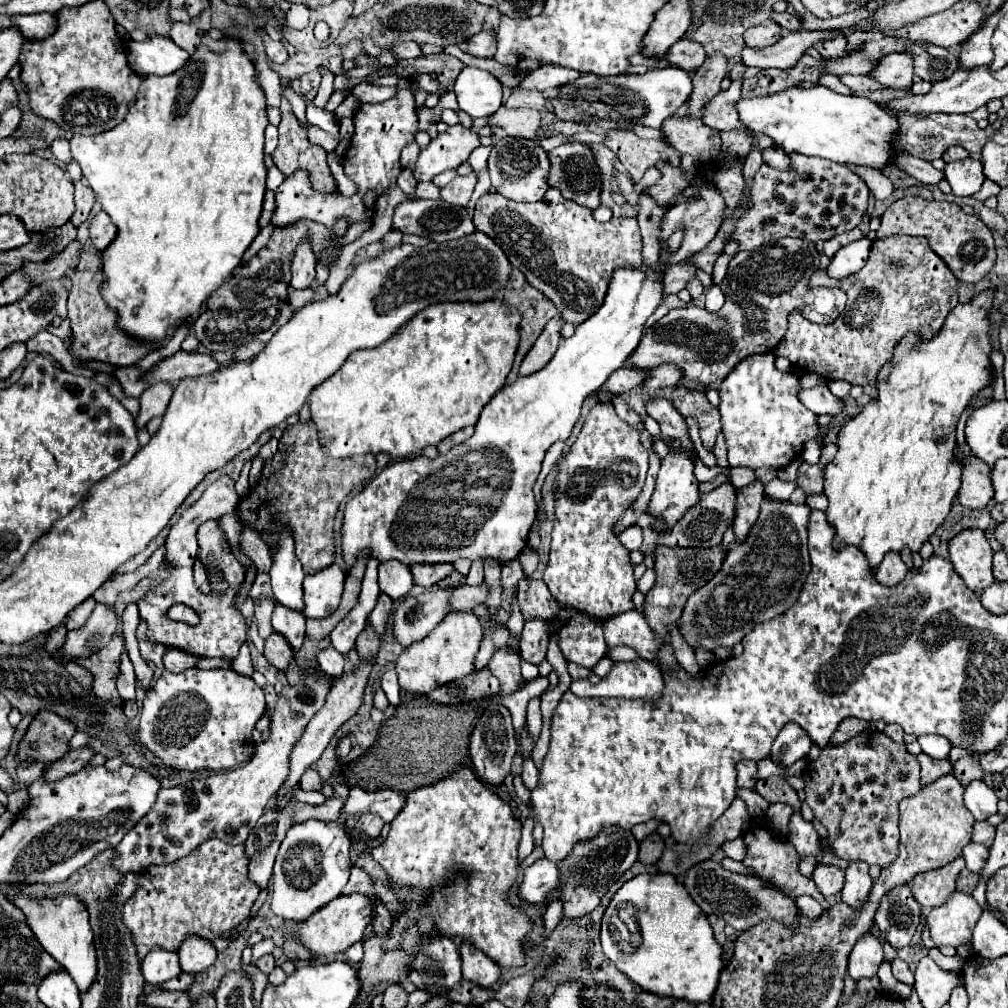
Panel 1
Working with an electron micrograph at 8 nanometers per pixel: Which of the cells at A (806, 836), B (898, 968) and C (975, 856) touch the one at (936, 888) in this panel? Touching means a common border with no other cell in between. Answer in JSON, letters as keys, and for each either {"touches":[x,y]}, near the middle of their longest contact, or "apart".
{"A":"apart","B":"apart","C":{"touches":[965,861]}}

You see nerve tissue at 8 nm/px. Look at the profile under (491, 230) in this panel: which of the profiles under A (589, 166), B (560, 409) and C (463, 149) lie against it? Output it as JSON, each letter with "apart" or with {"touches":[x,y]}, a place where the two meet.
{"A":{"touches":[569,199]},"B":{"touches":[607,289]},"C":"apart"}

